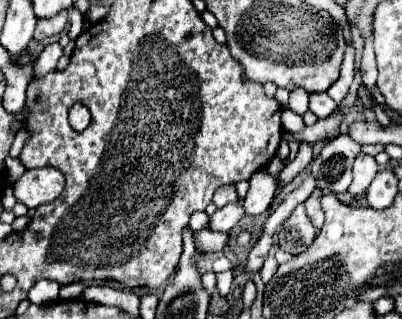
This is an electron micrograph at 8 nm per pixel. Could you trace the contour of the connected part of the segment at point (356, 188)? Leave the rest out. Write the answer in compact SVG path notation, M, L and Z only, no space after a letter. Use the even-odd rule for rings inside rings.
M360 153L354 161L352 173L354 173L354 179L352 179L352 185L348 187L348 193L362 195L362 193L366 193L366 189L372 183L374 175L378 173L378 165L376 165L374 157L368 157L368 155Z

